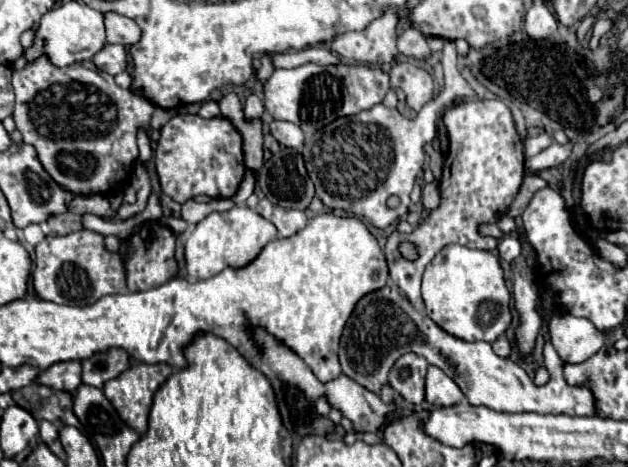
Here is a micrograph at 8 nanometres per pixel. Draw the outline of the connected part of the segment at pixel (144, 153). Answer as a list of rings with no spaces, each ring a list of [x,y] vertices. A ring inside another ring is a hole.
[[[139,131],[137,143],[139,143],[139,161],[141,161],[143,165],[147,165],[149,159],[151,159],[151,145],[149,145],[149,139],[147,139],[145,131]]]

